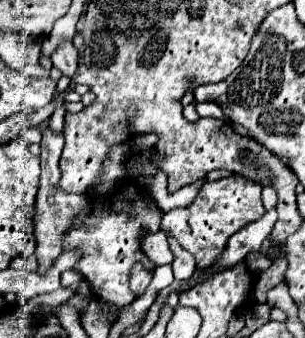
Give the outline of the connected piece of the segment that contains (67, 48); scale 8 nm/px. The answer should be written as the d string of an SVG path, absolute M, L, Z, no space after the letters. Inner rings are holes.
M72 41L60 45L50 59L52 59L54 67L56 67L64 77L68 77L68 79L74 77L74 73L76 73L76 69L78 69L78 51L74 49Z

